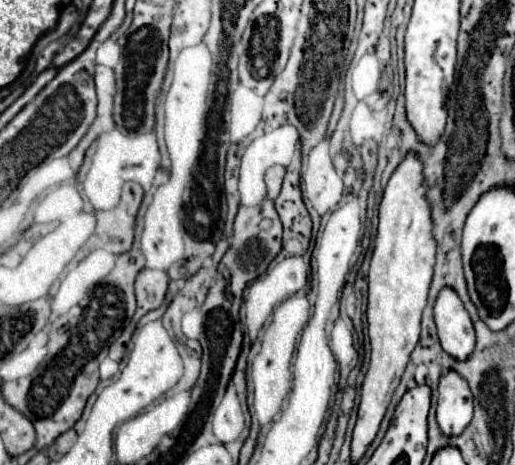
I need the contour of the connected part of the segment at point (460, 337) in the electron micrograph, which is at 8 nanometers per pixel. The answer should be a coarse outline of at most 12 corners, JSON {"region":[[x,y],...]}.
{"region":[[440,291],[434,317],[442,349],[466,361],[476,343],[460,297]]}

